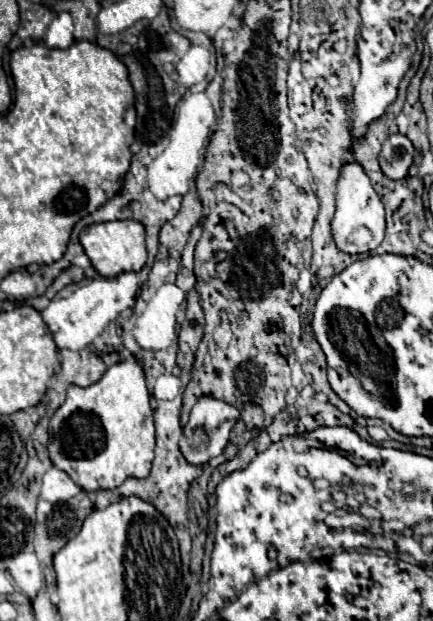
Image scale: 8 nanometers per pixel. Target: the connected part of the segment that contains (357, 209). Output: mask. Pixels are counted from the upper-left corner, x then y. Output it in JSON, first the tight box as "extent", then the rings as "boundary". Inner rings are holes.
{"extent":[332,163,384,255],"boundary":[[[348,163],[342,167],[336,193],[336,215],[332,219],[332,235],[338,249],[350,255],[374,251],[384,239],[384,205],[378,193],[372,189],[362,167],[356,163]],[[360,229],[364,229],[362,235]]]}

